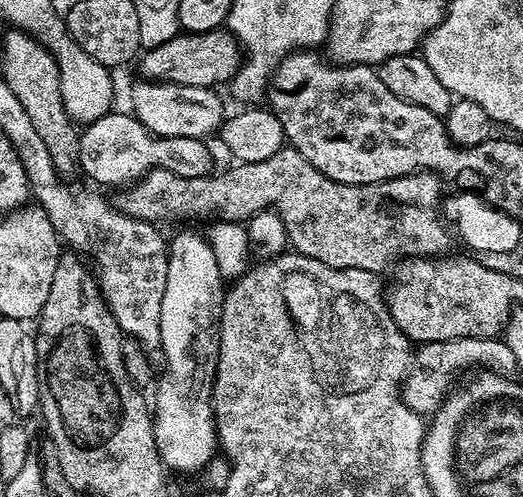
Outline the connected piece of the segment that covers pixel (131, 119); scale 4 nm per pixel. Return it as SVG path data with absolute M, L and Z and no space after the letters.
M111 111L89 124L81 132L79 136L79 166L94 182L108 185L112 187L111 189L120 189L136 183L154 167L164 168L185 179L207 178L211 174L212 155L206 145L200 139L155 136L133 114Z

